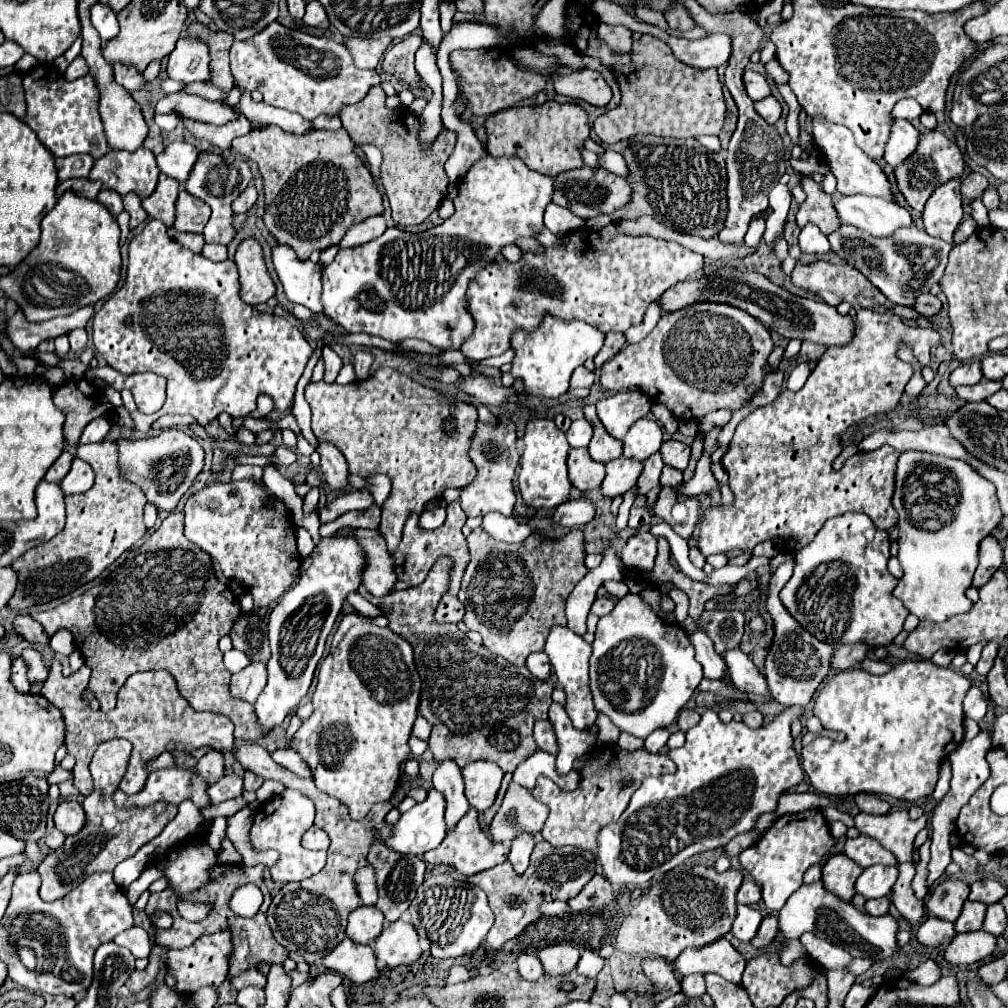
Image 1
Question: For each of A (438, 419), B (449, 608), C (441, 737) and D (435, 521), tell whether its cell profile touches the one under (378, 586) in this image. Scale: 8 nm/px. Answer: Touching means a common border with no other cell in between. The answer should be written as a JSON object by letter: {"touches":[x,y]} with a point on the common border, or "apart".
{"A":{"touches":[384,541]},"B":"apart","C":{"touches":[383,595]},"D":"apart"}

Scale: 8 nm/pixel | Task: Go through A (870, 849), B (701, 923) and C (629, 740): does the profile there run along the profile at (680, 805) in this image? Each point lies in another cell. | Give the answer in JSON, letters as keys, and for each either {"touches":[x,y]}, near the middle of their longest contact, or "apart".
{"A":"apart","B":{"touches":[665,873]},"C":"apart"}

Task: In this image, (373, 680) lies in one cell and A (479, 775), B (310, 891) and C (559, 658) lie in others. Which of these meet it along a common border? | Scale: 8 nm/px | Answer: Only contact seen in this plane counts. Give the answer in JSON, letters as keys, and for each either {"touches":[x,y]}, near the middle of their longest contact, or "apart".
{"A":"apart","B":{"touches":[345,803]},"C":"apart"}

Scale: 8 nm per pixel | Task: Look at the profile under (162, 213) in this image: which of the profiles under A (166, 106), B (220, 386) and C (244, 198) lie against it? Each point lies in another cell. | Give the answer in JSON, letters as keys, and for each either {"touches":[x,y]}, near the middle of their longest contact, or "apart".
{"A":"apart","B":{"touches":[161,222]},"C":"apart"}

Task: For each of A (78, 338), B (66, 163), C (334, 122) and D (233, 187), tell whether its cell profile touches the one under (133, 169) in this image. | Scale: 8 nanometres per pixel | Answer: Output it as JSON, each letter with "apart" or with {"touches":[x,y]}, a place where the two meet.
{"A":"apart","B":{"touches":[91,168]},"C":"apart","D":"apart"}

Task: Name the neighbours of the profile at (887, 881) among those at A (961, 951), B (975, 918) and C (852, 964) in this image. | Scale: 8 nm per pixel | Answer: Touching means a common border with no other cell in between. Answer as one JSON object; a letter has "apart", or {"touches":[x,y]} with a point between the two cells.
{"A":"apart","B":"apart","C":"apart"}

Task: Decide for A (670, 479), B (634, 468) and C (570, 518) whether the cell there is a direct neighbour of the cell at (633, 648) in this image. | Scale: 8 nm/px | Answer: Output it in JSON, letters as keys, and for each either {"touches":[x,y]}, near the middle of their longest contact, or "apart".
{"A":"apart","B":"apart","C":"apart"}

